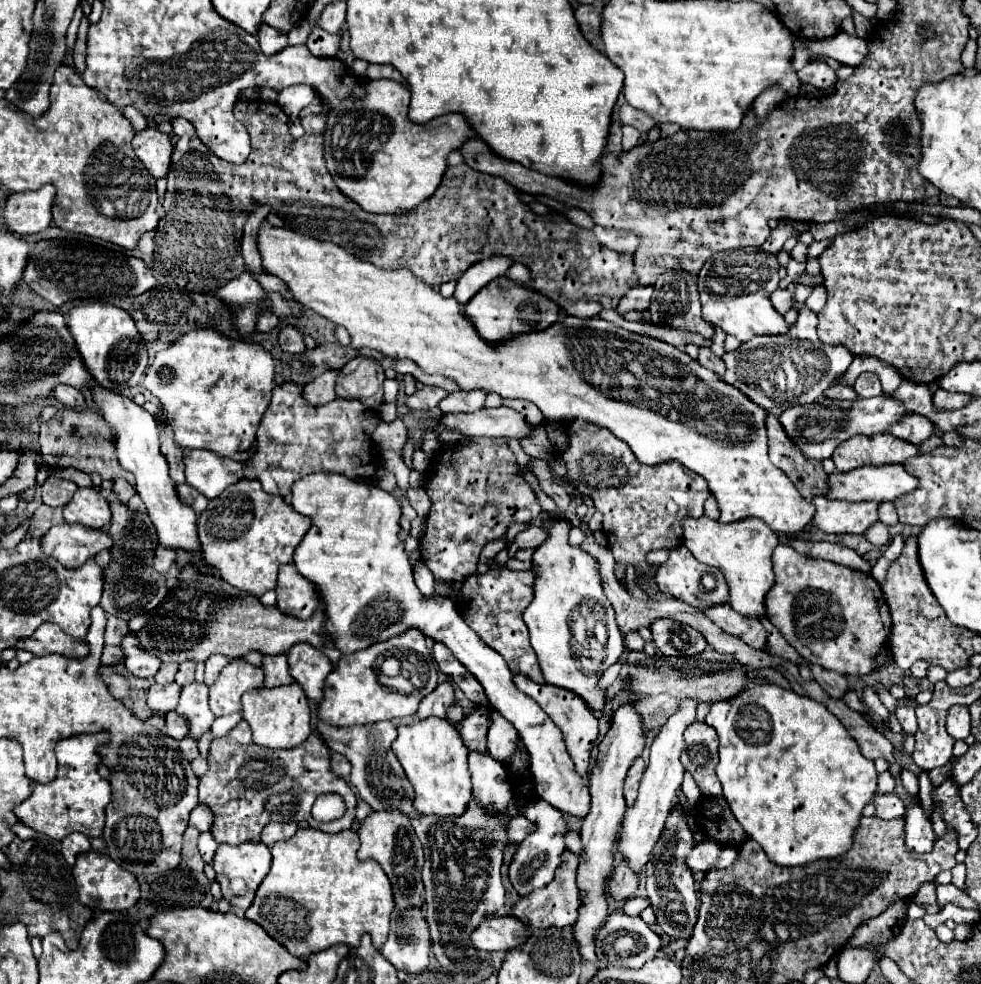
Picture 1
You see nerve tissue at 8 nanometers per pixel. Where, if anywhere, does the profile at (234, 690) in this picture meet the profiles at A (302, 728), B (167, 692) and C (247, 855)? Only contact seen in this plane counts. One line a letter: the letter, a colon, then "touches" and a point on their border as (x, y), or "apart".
A: touches (247, 691)
B: apart
C: apart

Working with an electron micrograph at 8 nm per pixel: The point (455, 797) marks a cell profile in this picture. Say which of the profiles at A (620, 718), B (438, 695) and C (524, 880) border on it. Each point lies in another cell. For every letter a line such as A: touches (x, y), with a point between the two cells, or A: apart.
A: apart
B: touches (420, 720)
C: apart

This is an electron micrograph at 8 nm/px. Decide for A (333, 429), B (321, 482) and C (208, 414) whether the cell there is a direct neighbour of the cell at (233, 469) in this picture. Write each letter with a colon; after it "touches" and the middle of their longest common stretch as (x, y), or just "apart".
A: touches (243, 469)
B: apart
C: touches (237, 459)

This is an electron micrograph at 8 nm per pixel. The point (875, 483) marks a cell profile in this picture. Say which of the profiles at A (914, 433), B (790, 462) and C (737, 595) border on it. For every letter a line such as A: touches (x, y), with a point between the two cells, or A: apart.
A: apart
B: touches (828, 484)
C: apart

